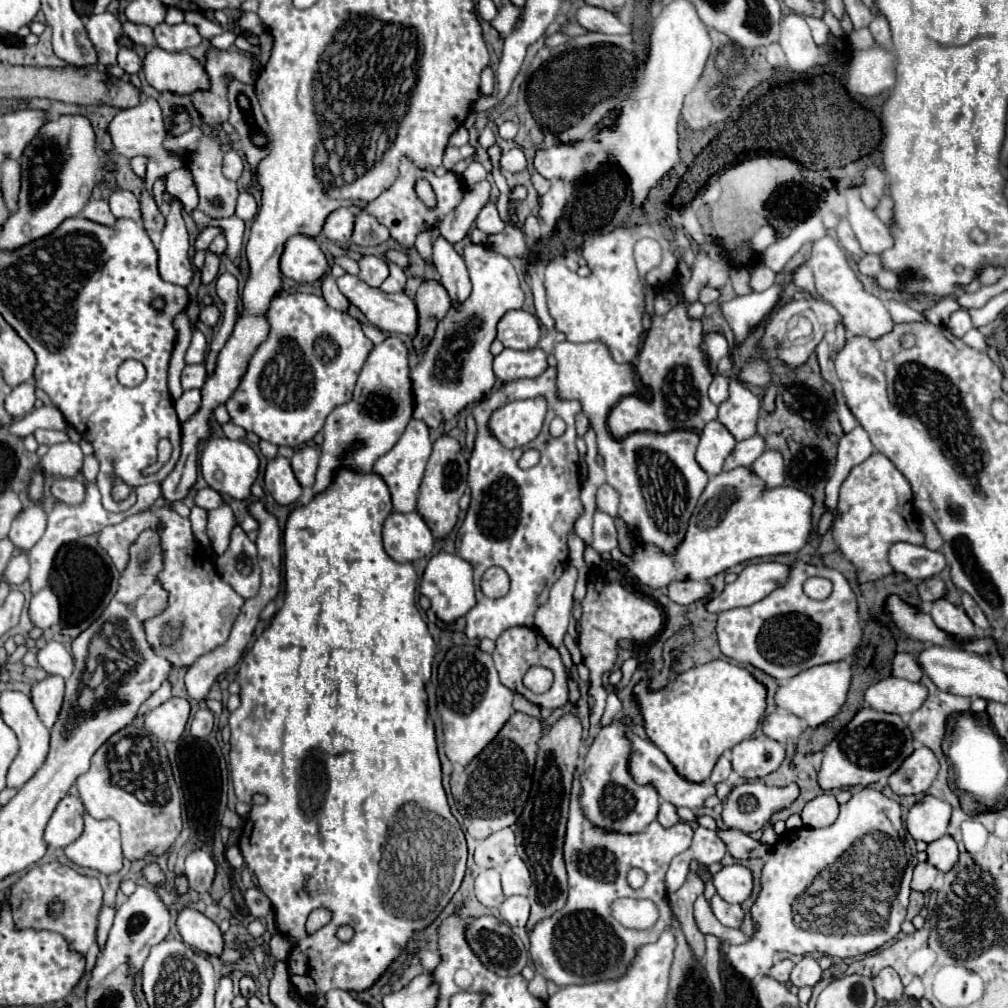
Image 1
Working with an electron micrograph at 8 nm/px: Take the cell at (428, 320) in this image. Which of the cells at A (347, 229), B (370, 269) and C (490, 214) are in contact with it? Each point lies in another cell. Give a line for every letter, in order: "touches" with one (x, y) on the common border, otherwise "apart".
A: apart
B: apart
C: apart

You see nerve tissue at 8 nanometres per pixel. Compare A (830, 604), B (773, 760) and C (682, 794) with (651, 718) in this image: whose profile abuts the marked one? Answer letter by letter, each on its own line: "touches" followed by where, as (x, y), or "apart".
A: touches (734, 662)
B: touches (740, 742)
C: touches (673, 765)

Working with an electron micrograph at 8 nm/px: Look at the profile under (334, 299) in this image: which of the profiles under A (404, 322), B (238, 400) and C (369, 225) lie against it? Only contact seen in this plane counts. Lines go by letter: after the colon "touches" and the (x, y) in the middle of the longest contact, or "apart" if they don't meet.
A: touches (342, 292)
B: touches (331, 306)
C: apart

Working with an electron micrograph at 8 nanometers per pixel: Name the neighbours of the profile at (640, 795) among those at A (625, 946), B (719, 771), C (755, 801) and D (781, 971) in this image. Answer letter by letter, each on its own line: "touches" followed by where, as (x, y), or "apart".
A: touches (600, 828)
B: apart
C: apart
D: apart

